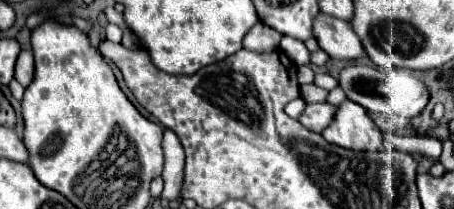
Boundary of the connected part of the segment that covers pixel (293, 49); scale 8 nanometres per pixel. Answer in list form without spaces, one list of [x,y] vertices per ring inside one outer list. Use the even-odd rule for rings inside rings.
[[[281,37],[281,43],[279,43],[279,49],[287,53],[287,57],[291,61],[295,61],[297,65],[309,65],[309,51],[307,47],[303,45],[303,41],[299,39],[291,39],[291,37]]]

